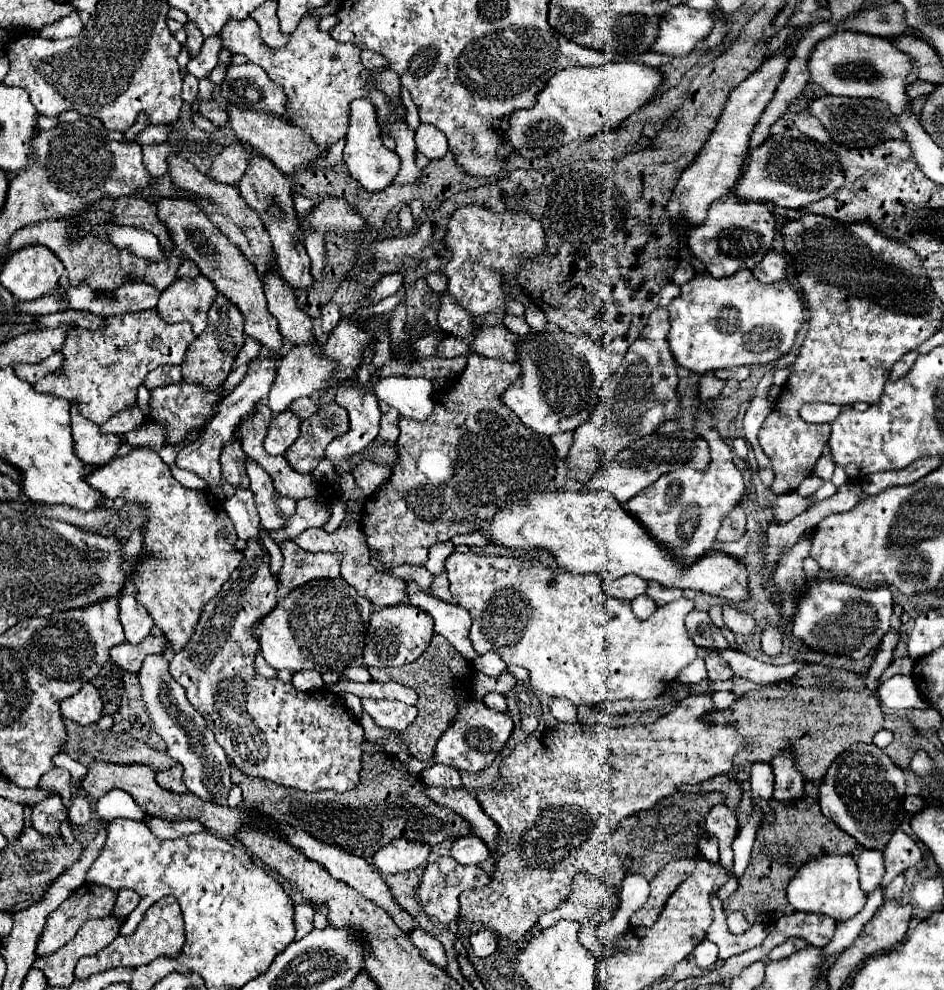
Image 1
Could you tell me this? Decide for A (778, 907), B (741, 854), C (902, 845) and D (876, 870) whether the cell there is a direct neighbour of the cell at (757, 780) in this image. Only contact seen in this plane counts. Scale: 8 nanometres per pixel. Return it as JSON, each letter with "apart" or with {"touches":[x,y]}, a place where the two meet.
{"A":{"touches":[770,808]},"B":{"touches":[759,809]},"C":"apart","D":"apart"}

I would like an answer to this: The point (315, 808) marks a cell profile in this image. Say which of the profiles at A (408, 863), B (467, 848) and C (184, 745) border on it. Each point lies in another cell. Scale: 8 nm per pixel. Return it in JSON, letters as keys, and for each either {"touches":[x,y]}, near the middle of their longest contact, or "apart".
{"A":{"touches":[400,837]},"B":{"touches":[466,835]},"C":{"touches":[229,773]}}

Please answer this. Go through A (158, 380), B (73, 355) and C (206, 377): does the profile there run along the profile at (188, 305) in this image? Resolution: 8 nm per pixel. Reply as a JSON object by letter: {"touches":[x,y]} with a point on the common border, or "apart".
{"A":"apart","B":{"touches":[175,322]},"C":{"touches":[207,316]}}

